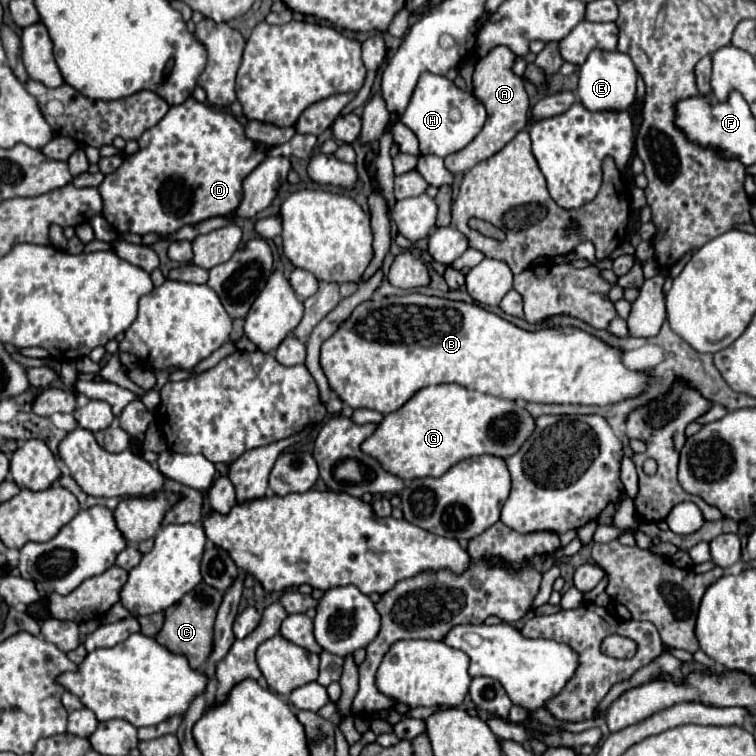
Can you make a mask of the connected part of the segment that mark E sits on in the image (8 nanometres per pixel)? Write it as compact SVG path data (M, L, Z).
M591 51L579 71L577 95L589 111L627 111L635 101L637 69L629 55L619 51Z

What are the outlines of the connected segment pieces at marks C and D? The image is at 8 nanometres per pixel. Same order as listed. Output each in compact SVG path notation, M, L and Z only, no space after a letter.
M201 583L197 589L189 591L189 595L185 595L181 599L181 603L175 603L173 607L169 607L169 611L165 611L163 629L155 635L155 641L161 643L163 647L167 647L171 653L187 657L189 665L193 669L199 669L211 653L213 623L215 623L215 615L217 615L217 609L219 609L221 601L223 601L221 591Z
M189 97L185 103L173 105L155 127L141 135L139 151L135 155L125 157L115 173L105 175L105 181L99 185L103 215L119 233L175 235L183 225L195 225L217 215L233 213L241 201L243 179L263 159L263 147L255 147L255 143L245 137L243 127L231 113L221 113L221 109L213 109Z

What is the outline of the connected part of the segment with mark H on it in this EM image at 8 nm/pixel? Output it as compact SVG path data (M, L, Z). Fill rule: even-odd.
M423 73L419 77L409 107L401 115L401 123L405 123L417 135L421 155L437 155L437 157L447 157L465 149L481 131L485 119L487 111L473 93L463 91L447 77L433 73Z

